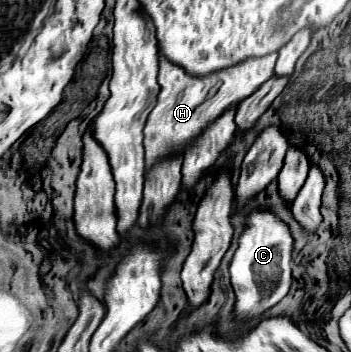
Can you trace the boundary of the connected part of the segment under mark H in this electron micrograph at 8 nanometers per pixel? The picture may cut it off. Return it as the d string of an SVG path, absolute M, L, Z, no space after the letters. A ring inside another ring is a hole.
M277 53L259 59L249 59L241 65L197 79L187 75L181 67L169 63L165 57L161 57L159 69L161 93L145 125L145 163L147 163L145 169L149 171L153 165L161 163L167 157L183 155L187 147L215 121L215 117L221 117L221 113L225 113L231 107L237 107L243 101L243 97L253 95L255 89L273 75L275 61Z

